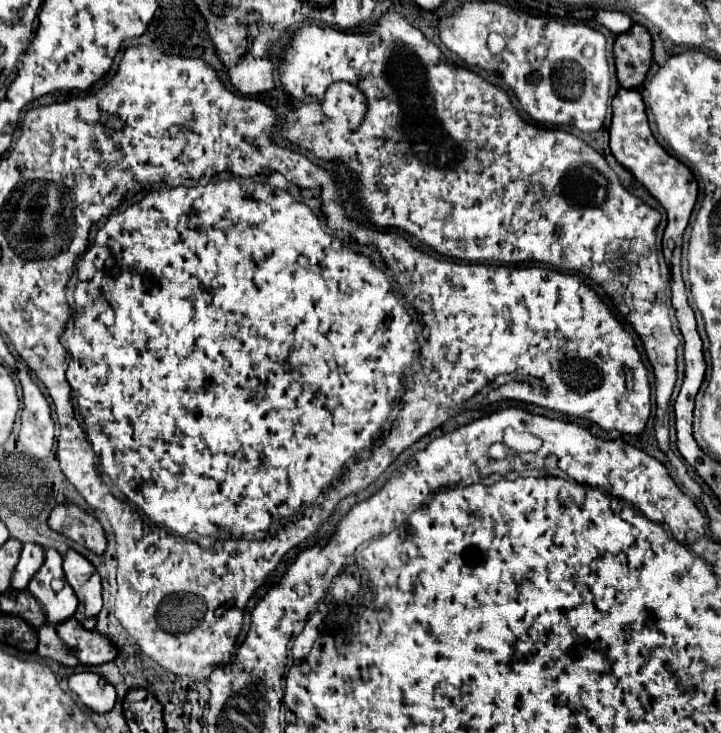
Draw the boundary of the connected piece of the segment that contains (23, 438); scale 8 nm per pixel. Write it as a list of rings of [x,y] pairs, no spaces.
[[[21,381],[23,387],[23,411],[19,441],[35,459],[47,459],[53,447],[53,421],[51,409],[41,389],[31,381]]]

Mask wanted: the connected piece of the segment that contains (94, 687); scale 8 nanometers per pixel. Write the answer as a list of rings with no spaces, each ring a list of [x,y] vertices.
[[[87,671],[73,673],[69,677],[69,689],[93,713],[109,713],[117,699],[117,693],[109,683],[101,683],[99,675]]]

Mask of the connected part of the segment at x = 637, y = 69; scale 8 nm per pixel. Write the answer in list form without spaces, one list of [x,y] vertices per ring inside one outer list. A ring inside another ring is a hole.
[[[633,25],[631,31],[617,35],[615,47],[617,79],[623,89],[637,89],[643,85],[651,67],[651,35],[643,25]]]

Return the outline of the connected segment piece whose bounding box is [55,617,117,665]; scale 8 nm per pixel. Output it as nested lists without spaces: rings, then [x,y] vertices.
[[[75,617],[63,621],[55,629],[59,639],[79,659],[81,665],[101,665],[113,661],[117,655],[117,649],[111,645],[107,637],[99,635],[97,631],[83,629]]]

